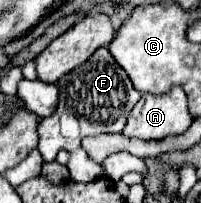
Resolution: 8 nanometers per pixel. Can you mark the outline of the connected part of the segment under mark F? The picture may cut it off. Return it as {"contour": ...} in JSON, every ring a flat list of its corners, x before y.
{"contour":[[98,48,88,62,62,76,56,84,60,90,58,108,50,118,42,118,38,126,38,150,42,152,44,162,50,162,56,160,58,150,68,148,70,160,67,167,70,170,70,179,76,182,91,182,103,175,103,168,85,152,81,144,82,139,94,134,120,134,126,126,128,114,140,100,140,92,134,90,128,74,116,64,108,48]]}

